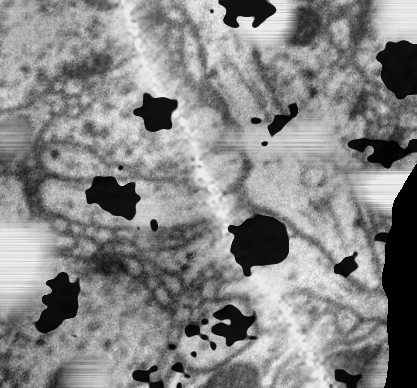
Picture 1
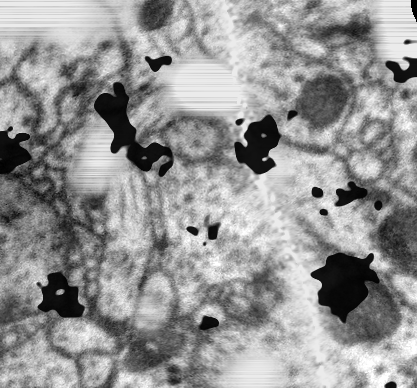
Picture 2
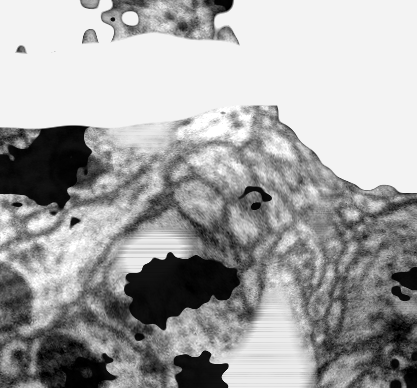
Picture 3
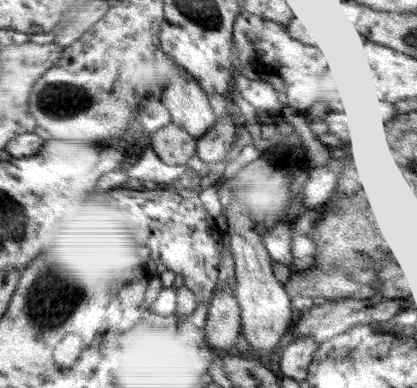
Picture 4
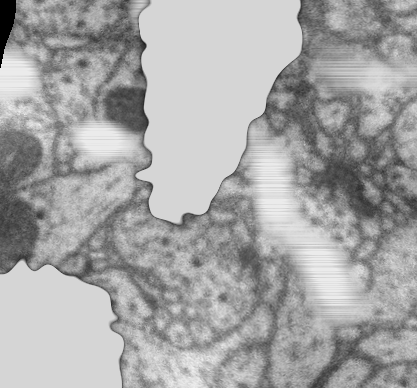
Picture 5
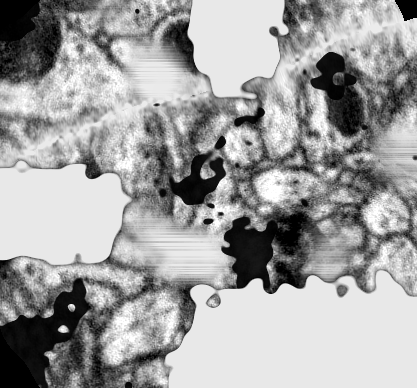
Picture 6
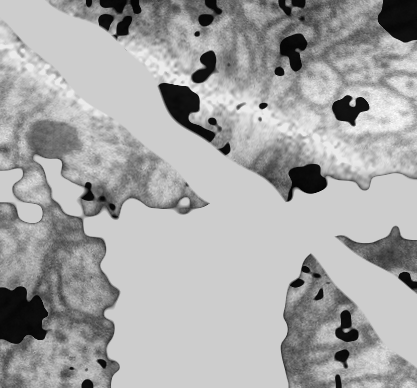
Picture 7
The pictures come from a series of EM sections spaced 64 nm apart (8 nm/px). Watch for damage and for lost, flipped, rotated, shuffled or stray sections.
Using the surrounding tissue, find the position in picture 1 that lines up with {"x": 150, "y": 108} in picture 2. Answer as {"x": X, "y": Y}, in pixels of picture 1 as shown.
{"x": 227, "y": 177}

